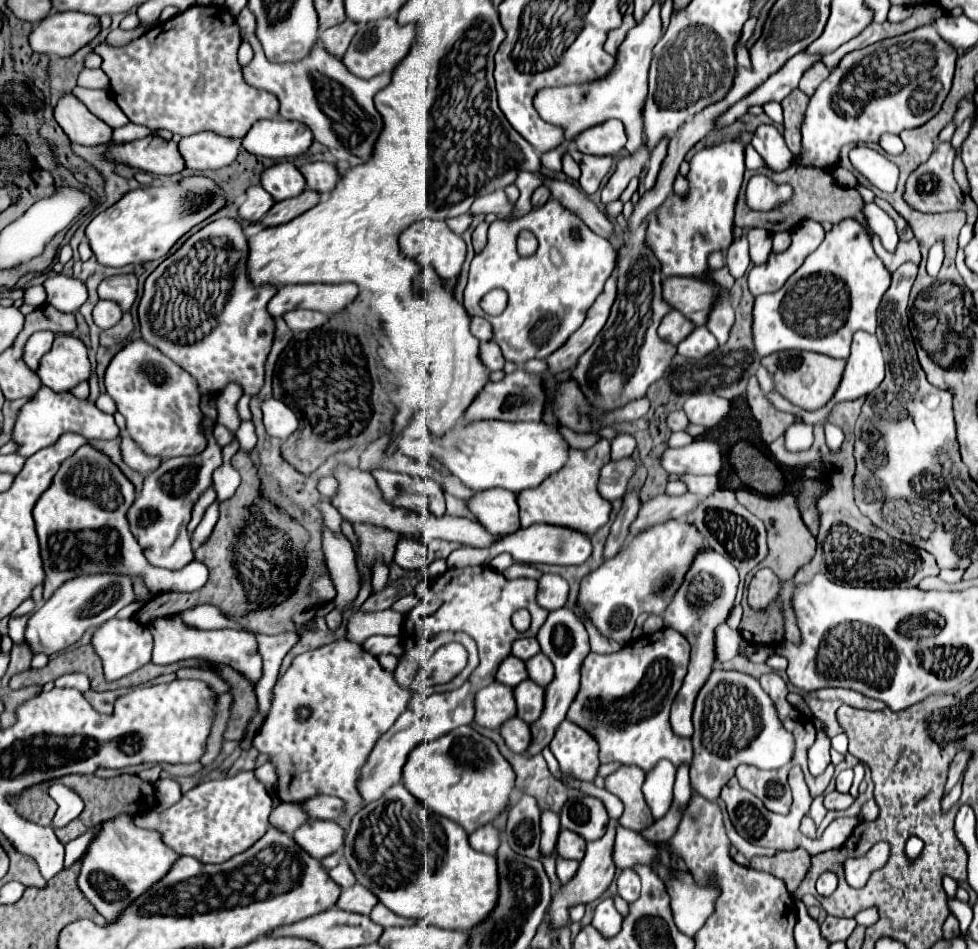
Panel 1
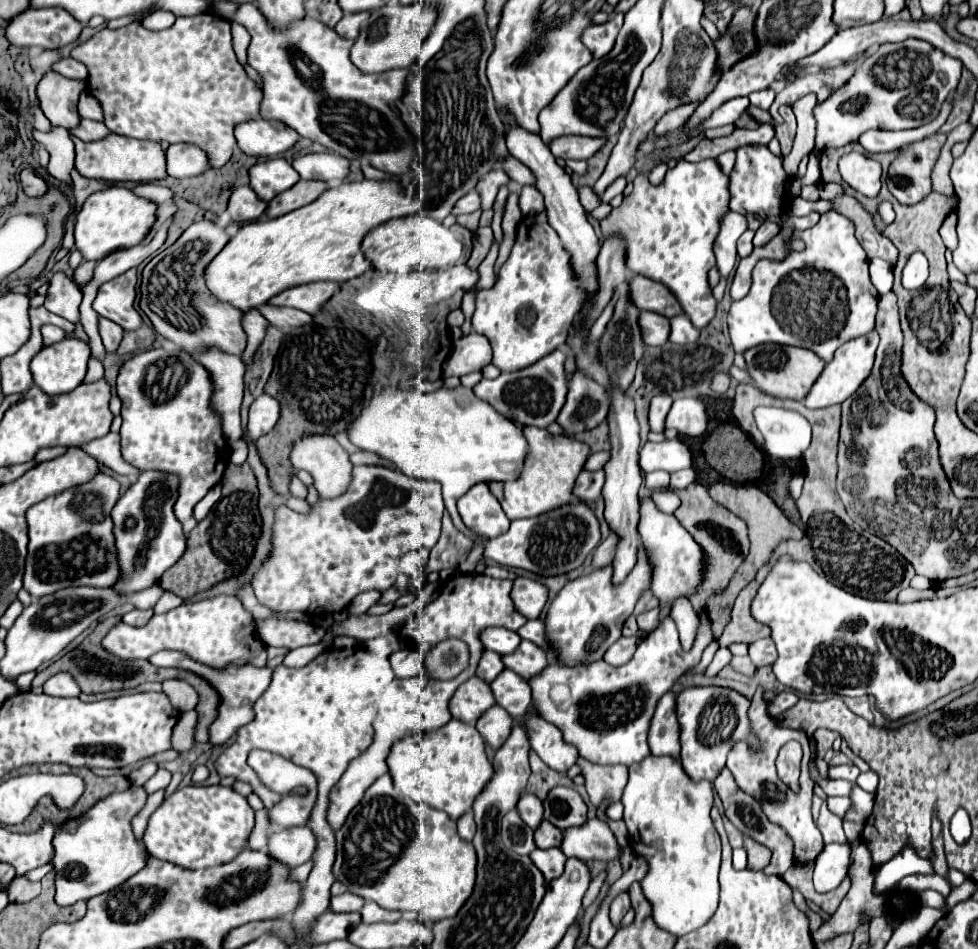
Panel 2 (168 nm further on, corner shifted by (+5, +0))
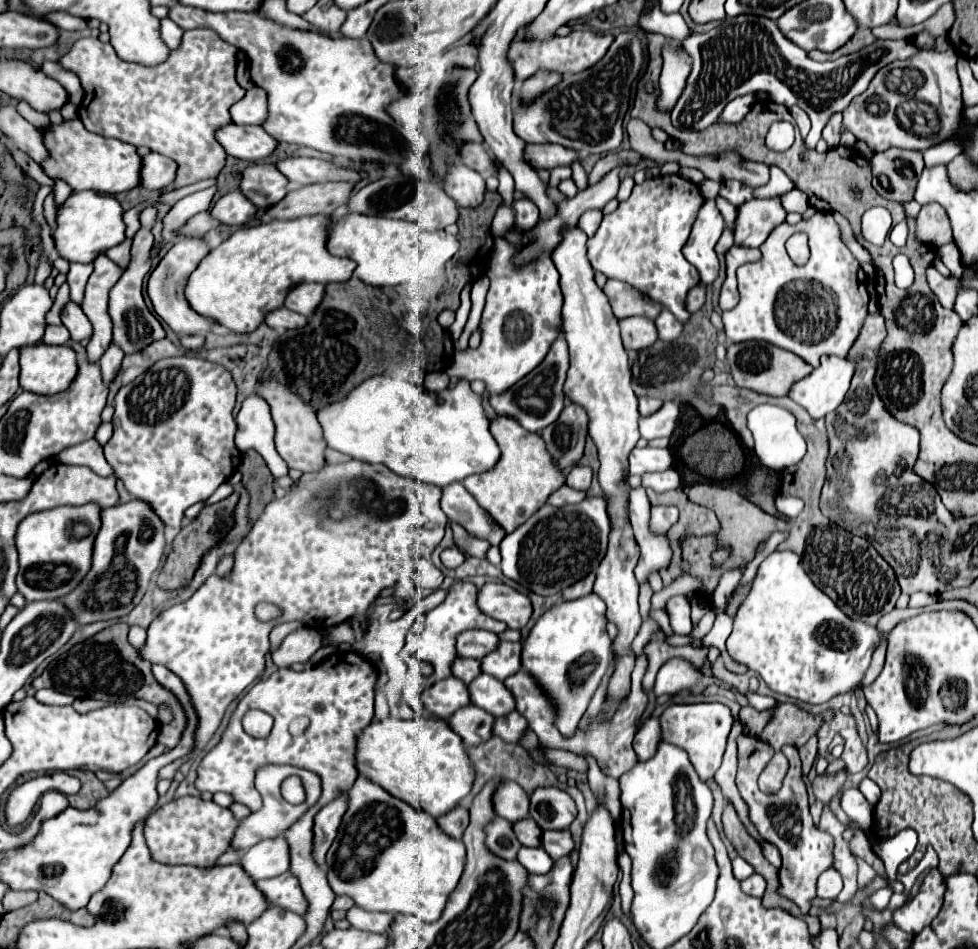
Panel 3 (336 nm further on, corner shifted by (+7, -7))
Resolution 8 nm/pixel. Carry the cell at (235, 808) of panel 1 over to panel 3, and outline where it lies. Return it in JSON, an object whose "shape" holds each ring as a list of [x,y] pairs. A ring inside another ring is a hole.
{"shape":[[[184,796],[150,812],[144,822],[144,838],[156,862],[170,866],[188,864],[198,868],[212,868],[216,858],[228,850],[236,828],[238,820],[228,808],[222,808],[212,800],[204,802],[198,796]]]}

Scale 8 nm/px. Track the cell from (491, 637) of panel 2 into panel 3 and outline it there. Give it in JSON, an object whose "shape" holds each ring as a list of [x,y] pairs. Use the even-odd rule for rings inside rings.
{"shape":[[[466,630],[456,638],[456,654],[462,658],[482,658],[498,646],[498,636],[488,630]]]}

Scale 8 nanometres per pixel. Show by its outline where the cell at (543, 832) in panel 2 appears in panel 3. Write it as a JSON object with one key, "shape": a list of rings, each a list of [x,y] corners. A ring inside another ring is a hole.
{"shape":[[[522,818],[522,822],[514,822],[514,834],[518,842],[522,842],[522,846],[532,846],[532,848],[540,846],[542,830],[530,818]]]}

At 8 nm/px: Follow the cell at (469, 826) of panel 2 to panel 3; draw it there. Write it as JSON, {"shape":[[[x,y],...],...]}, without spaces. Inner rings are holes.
{"shape":[[[458,804],[458,808],[450,810],[450,814],[442,814],[442,818],[438,818],[436,822],[448,836],[460,840],[468,826],[468,808],[462,808],[462,804]]]}

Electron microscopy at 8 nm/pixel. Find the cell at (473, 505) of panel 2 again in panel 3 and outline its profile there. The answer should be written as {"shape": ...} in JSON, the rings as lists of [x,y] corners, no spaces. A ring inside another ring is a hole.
{"shape":[[[452,482],[450,486],[442,488],[440,506],[450,520],[462,524],[476,538],[488,540],[492,546],[498,546],[506,536],[490,514],[472,498],[472,494],[468,494],[462,482]]]}

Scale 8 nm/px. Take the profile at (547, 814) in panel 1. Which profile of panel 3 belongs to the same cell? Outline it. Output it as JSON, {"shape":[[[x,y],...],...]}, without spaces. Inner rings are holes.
{"shape":[[[502,780],[492,796],[494,812],[508,822],[518,822],[528,816],[528,794],[516,782]]]}

